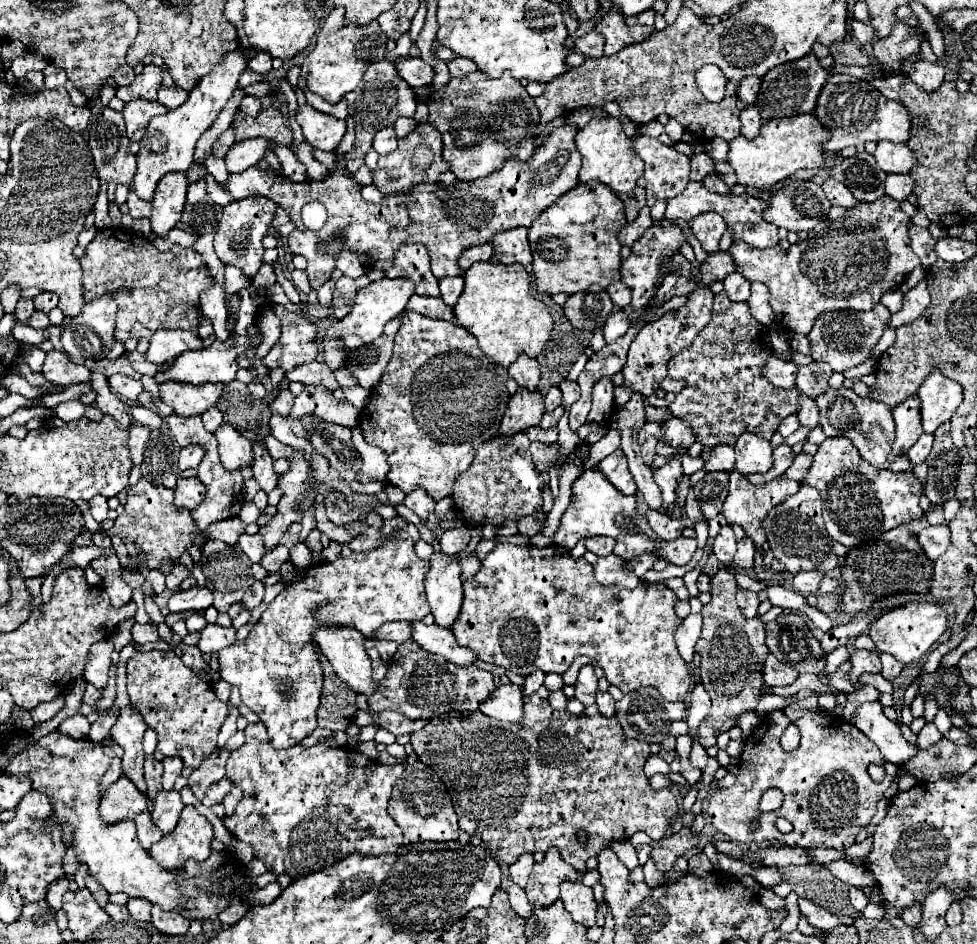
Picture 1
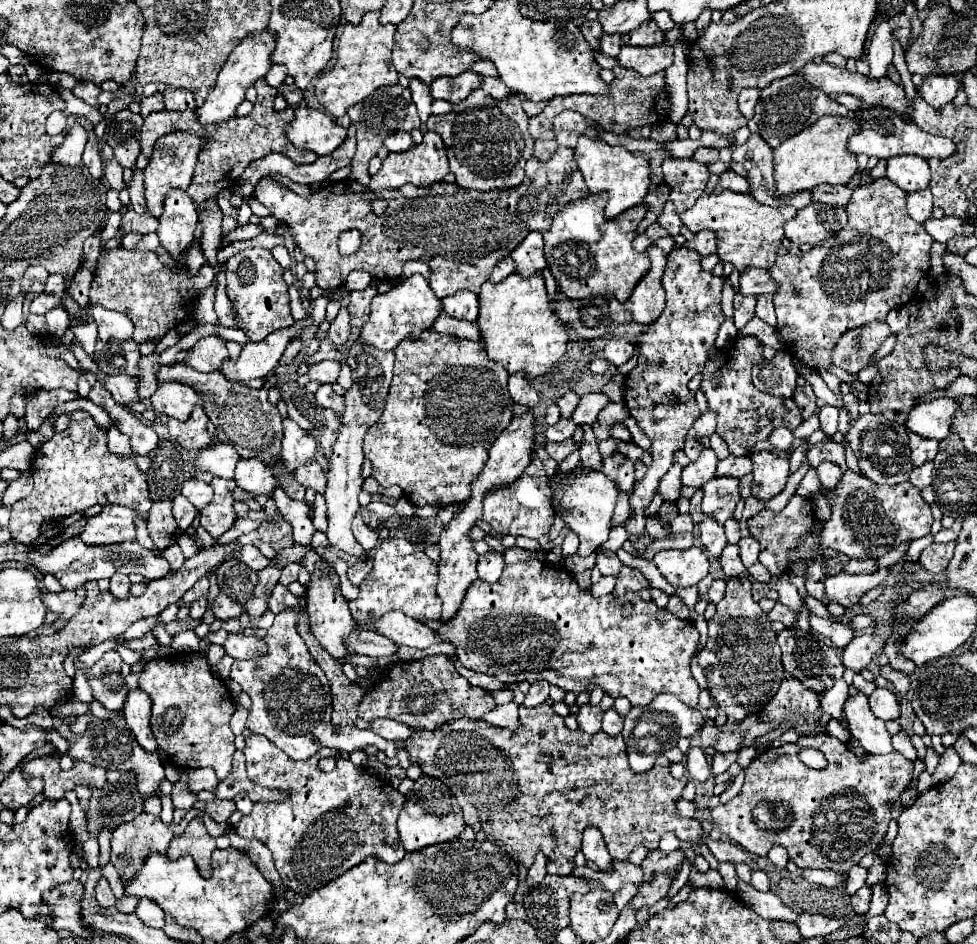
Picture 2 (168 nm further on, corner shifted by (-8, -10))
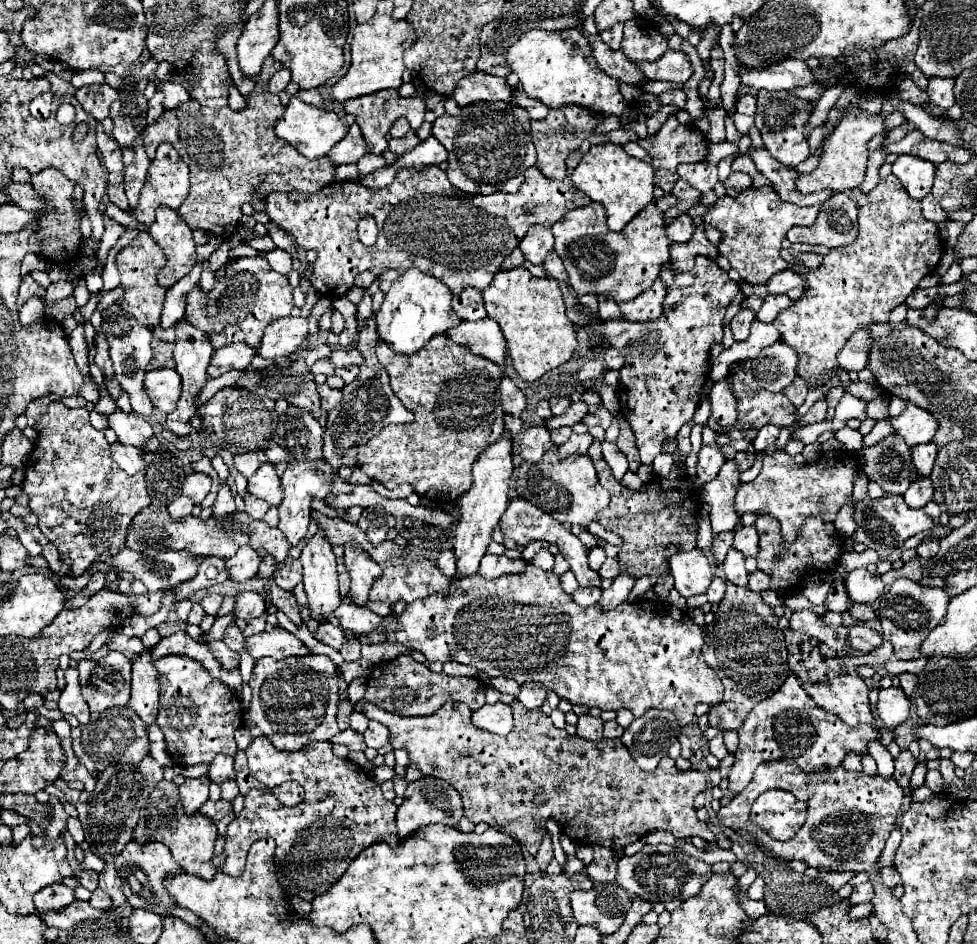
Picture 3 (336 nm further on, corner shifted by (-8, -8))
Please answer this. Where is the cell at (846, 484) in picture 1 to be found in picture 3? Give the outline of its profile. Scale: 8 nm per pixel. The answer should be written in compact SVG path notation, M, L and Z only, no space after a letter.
M886 495L884 499L866 499L864 503L858 503L858 509L854 511L854 515L858 521L854 539L864 543L866 547L872 547L880 555L880 559L886 559L896 547L902 547L904 541L914 537L916 533L922 533L940 525L932 521L924 513L924 509L908 509L908 505L904 505L904 499L900 495Z

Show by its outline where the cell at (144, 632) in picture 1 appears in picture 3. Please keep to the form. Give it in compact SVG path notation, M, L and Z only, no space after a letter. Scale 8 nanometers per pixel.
M114 633L108 639L106 647L110 651L124 653L124 657L128 657L128 659L134 659L136 655L140 655L144 651L144 645L142 645L142 641L138 637L128 637L128 635L122 635L122 633Z

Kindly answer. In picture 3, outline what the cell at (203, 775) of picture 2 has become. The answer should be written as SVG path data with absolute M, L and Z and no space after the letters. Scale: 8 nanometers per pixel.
M216 755L212 765L210 765L210 771L208 771L208 777L212 783L222 783L222 781L228 781L228 779L234 779L236 777L236 771L234 771L234 757L230 755Z

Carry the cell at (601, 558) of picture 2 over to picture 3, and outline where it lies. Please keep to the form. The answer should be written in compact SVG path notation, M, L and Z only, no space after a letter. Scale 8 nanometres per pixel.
M606 559L598 573L600 573L602 579L616 579L618 573L620 573L620 571L618 571L618 561L616 561L616 559Z

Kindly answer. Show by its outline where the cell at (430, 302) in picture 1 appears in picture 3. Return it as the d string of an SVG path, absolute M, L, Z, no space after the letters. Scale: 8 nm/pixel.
M488 317L480 321L462 321L456 329L450 329L446 335L454 343L468 347L478 357L484 357L506 369L506 341L496 321Z

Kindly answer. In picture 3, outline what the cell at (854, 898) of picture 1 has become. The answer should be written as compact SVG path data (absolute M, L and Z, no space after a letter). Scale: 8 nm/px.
M872 883L858 885L858 887L854 887L854 891L852 891L852 895L850 895L850 901L852 901L852 905L866 903L866 901L872 901L872 893L874 893L874 887L872 887Z

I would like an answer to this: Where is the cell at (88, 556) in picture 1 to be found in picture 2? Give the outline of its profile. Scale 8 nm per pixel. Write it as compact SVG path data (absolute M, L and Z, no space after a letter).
M68 539L64 543L60 543L58 547L54 547L50 553L42 555L40 551L32 551L30 553L32 565L42 573L52 573L56 575L56 579L60 581L60 585L64 589L76 589L80 585L84 585L84 581L98 581L98 579L110 579L114 573L140 573L148 579L160 579L164 575L170 573L170 565L166 559L158 557L156 553L152 553L150 549L138 545L136 541L130 543L118 543L118 545L108 545L108 547L90 547L78 539Z

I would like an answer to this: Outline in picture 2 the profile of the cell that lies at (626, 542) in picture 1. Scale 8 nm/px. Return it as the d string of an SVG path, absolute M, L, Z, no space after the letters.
M690 547L686 551L678 551L678 549L658 551L652 563L674 587L696 585L702 577L706 577L710 567L708 557L700 547Z

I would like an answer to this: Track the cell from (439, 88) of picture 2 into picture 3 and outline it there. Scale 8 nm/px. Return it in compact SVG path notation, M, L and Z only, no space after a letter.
M478 71L464 77L464 81L458 83L452 97L460 107L478 103L478 101L504 101L504 103L516 105L514 87L510 87L504 77L494 77Z

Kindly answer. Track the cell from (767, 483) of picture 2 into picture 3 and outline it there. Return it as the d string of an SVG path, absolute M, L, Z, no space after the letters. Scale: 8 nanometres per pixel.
M838 449L822 453L822 457L812 465L796 465L794 457L790 457L786 451L770 453L764 457L764 467L760 475L754 481L738 487L734 511L738 515L756 513L776 517L780 521L784 537L784 551L780 551L776 557L782 557L788 551L788 545L796 541L800 525L806 517L820 517L826 523L834 523L838 511L852 497L854 479L860 475L860 467L854 457L854 453Z

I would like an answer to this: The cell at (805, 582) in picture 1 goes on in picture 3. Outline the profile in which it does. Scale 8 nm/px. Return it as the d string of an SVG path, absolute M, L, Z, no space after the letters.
M854 569L846 577L846 589L854 603L874 603L884 589L884 583L878 575L868 573L866 569Z

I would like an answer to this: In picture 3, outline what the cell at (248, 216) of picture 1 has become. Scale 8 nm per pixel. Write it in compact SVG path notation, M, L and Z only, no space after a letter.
M262 257L234 259L232 265L226 265L224 279L218 279L210 291L194 285L186 295L186 319L210 337L214 349L238 341L258 347L266 325L280 317L288 317L292 307L292 285L288 277L272 271Z

